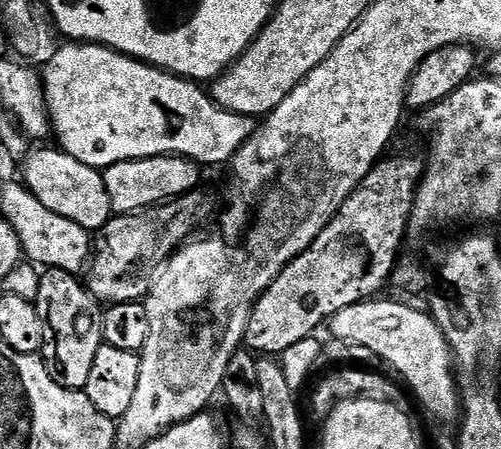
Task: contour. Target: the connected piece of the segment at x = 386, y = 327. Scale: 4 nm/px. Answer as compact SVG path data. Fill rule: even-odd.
M385 297L355 303L330 320L332 335L344 343L365 347L380 359L385 359L406 382L412 386L420 403L436 419L455 424L462 411L460 389L456 385L452 347L440 326L434 322L427 310L407 307L404 303L391 303Z

